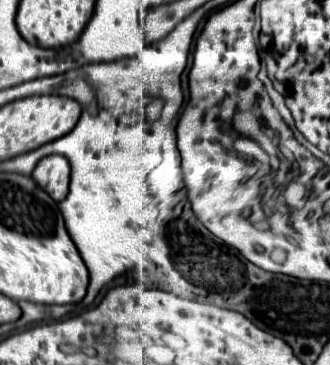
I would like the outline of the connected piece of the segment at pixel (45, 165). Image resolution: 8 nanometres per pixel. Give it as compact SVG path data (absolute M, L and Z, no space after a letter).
M62 155L44 157L32 171L32 179L54 199L62 201L68 195L70 165Z

